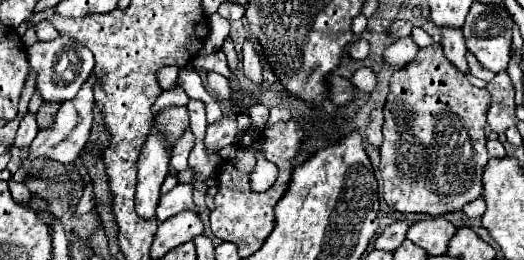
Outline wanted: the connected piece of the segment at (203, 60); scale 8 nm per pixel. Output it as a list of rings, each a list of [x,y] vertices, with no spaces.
[[[216,51],[216,53],[210,53],[210,55],[198,55],[194,59],[194,67],[196,69],[206,69],[206,71],[216,71],[220,75],[224,75],[230,85],[232,85],[232,91],[240,91],[240,85],[238,85],[238,79],[236,75],[228,69],[228,63],[226,63],[226,55],[222,51]]]

